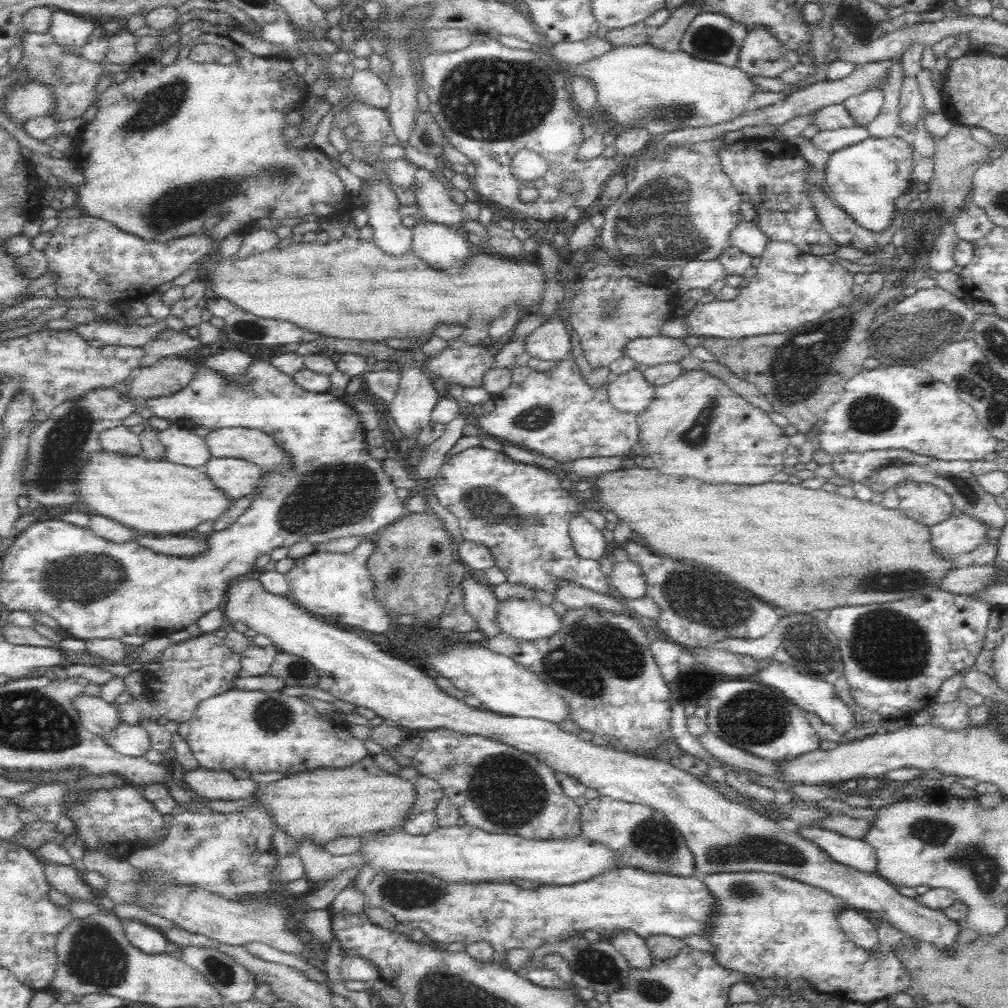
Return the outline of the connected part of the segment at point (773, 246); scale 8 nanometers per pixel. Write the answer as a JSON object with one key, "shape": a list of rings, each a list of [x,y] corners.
{"shape":[[[768,239],[767,246],[760,254],[757,273],[740,287],[738,298],[700,303],[684,317],[684,325],[691,335],[750,338],[784,333],[818,320],[834,308],[848,306],[854,300],[852,271],[837,262],[827,262],[820,256],[805,254],[792,242]]]}

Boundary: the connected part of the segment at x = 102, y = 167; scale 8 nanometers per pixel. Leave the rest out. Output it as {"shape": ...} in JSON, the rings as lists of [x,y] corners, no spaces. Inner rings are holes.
{"shape":[[[202,33],[196,38],[191,38],[189,43],[179,52],[176,60],[170,65],[162,65],[154,62],[153,65],[140,63],[133,65],[118,81],[113,82],[98,100],[98,113],[92,122],[88,122],[77,134],[74,148],[68,155],[69,160],[76,169],[84,176],[84,184],[76,185],[76,198],[74,205],[78,206],[83,214],[90,217],[102,219],[113,227],[123,230],[126,234],[133,234],[145,242],[174,242],[185,235],[206,233],[217,244],[231,234],[240,233],[240,228],[248,222],[260,218],[284,218],[303,217],[306,214],[317,214],[319,217],[326,217],[330,212],[342,212],[342,202],[346,200],[346,192],[343,183],[338,178],[337,168],[332,160],[316,147],[294,150],[286,146],[286,140],[282,138],[282,131],[286,127],[284,114],[310,103],[311,94],[309,85],[302,76],[298,76],[292,66],[292,60],[288,58],[267,58],[256,56],[234,40],[227,36],[215,33]],[[199,44],[217,44],[225,49],[232,50],[238,58],[238,62],[232,65],[221,65],[217,62],[205,62],[199,64],[190,60],[190,51]],[[223,214],[223,219],[213,228],[204,228],[204,222],[214,216]]]}

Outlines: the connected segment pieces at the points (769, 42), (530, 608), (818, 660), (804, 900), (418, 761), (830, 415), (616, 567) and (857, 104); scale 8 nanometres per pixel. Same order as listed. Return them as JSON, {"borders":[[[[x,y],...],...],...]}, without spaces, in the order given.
{"borders":[[[[758,24],[748,29],[737,67],[749,75],[776,78],[798,63],[795,51],[784,46],[767,26]]],[[[535,598],[499,601],[495,616],[499,632],[519,640],[549,638],[560,627],[559,617],[554,610]]],[[[796,614],[796,616],[786,616],[779,619],[778,624],[772,628],[769,634],[762,638],[723,638],[717,642],[715,648],[764,660],[764,658],[774,660],[776,663],[784,662],[790,664],[800,673],[815,676],[817,679],[824,679],[835,686],[835,691],[844,704],[851,708],[852,718],[855,726],[876,728],[883,718],[877,712],[862,709],[857,706],[850,694],[850,687],[844,677],[843,661],[839,652],[839,642],[834,634],[830,632],[824,621],[820,622],[810,614]]],[[[724,871],[721,873],[716,873],[708,875],[702,878],[704,885],[711,890],[713,897],[717,900],[717,911],[715,912],[715,917],[713,918],[713,925],[711,926],[711,931],[709,932],[709,939],[712,944],[716,944],[717,951],[713,956],[720,966],[727,968],[728,970],[736,970],[743,974],[749,974],[750,976],[755,976],[756,978],[772,978],[773,980],[778,978],[804,978],[806,982],[809,982],[810,986],[816,988],[819,993],[826,993],[830,996],[839,999],[842,1003],[845,1002],[859,1002],[860,1004],[872,1004],[878,1002],[879,999],[885,999],[887,997],[892,997],[900,992],[907,992],[907,990],[912,986],[913,976],[908,972],[908,969],[903,965],[903,962],[897,956],[895,948],[906,941],[906,936],[903,932],[896,930],[894,926],[888,924],[888,922],[876,922],[877,933],[878,933],[878,946],[876,950],[864,950],[860,946],[856,946],[851,940],[846,938],[843,930],[840,929],[838,925],[838,919],[836,919],[836,914],[840,908],[847,906],[842,899],[832,896],[832,894],[820,890],[815,886],[808,886],[802,882],[796,882],[794,880],[783,878],[778,874],[769,874],[756,871],[748,871],[747,873],[729,873]]],[[[438,728],[435,730],[420,732],[420,736],[421,742],[415,746],[416,752],[411,756],[411,765],[413,765],[422,776],[427,776],[428,778],[439,782],[439,785],[443,789],[443,793],[458,807],[458,812],[460,813],[461,818],[464,819],[465,824],[469,827],[476,827],[480,830],[484,830],[484,832],[492,834],[511,834],[520,838],[536,840],[575,839],[583,834],[581,829],[582,803],[570,798],[567,794],[564,794],[561,782],[558,781],[554,775],[556,770],[551,766],[546,766],[546,764],[540,762],[533,754],[522,752],[513,746],[502,743],[500,739],[492,739],[478,734],[462,734],[448,728]]],[[[884,365],[880,368],[862,369],[845,386],[840,400],[826,412],[825,423],[817,436],[818,445],[828,454],[866,452],[866,450],[904,449],[940,460],[987,459],[996,450],[997,438],[976,420],[975,410],[963,402],[955,390],[914,365]]],[[[630,559],[614,563],[608,582],[610,594],[615,598],[632,602],[646,597],[646,577]]],[[[877,86],[866,92],[850,96],[844,103],[850,117],[856,121],[856,127],[867,127],[880,114],[883,106],[883,92]]]]}

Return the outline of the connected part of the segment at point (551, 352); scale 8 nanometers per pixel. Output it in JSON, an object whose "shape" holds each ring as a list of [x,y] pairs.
{"shape":[[[560,315],[546,321],[524,338],[524,351],[538,360],[561,360],[567,358],[571,338],[563,326]]]}

